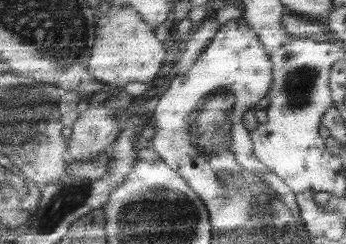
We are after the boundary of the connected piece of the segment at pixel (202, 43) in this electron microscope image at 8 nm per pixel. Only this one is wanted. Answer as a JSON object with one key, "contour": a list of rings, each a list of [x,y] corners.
{"contour":[[[217,19],[207,20],[197,25],[193,37],[185,42],[186,51],[181,56],[179,62],[172,66],[174,74],[185,75],[198,61],[199,58],[207,51],[212,44],[213,38],[221,31],[223,24]]]}

